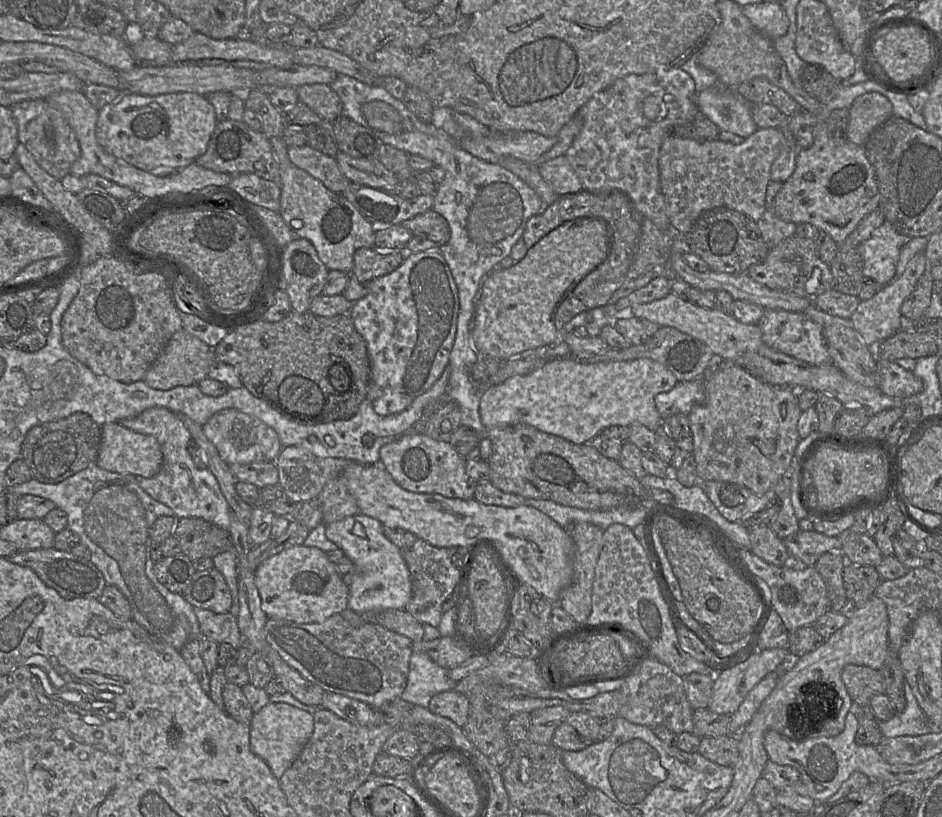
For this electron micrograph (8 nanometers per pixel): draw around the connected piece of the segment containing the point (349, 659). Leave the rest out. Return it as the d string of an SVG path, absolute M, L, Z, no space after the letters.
M340 614L321 623L301 624L268 618L264 627L268 644L304 678L326 692L341 694L378 709L403 693L408 679L412 641L381 625L350 625Z

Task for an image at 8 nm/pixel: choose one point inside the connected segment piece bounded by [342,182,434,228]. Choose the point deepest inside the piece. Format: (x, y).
(382, 208)

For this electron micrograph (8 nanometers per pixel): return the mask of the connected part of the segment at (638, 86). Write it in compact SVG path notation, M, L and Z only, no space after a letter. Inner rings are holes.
M680 67L649 74L629 74L596 93L579 111L582 111L584 125L565 156L581 180L583 188L593 193L621 192L629 198L634 209L643 218L652 221L660 230L668 230L670 221L666 214L666 203L660 187L659 152L670 130L678 124L691 120L699 111L693 78ZM649 96L655 96L661 105L661 110L665 112L662 120L652 121L645 117L643 103Z

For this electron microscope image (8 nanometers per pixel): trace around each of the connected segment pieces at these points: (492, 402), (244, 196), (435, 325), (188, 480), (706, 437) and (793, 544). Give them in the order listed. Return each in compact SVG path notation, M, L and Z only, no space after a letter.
M570 357L554 358L533 372L513 376L486 389L480 399L480 417L485 428L526 424L562 437L574 444L590 443L605 428L640 423L655 431L663 422L655 406L655 396L674 388L678 380L661 363L649 358L630 361L585 363Z
M247 173L233 176L228 186L221 186L233 192L248 204L261 206L272 211L279 211L281 189L277 182L272 182Z
M439 249L406 253L399 267L372 280L366 296L352 304L348 314L366 342L370 359L371 379L366 398L377 414L387 416L404 411L440 378L449 364L459 309L458 289Z
M153 407L133 418L124 419L117 423L137 433L152 435L160 444L163 462L158 473L151 478L137 477L139 486L148 495L171 508L177 519L202 518L229 531L232 511L212 472L207 467L199 469L194 464L187 449L191 434L180 416L166 408Z
M715 357L713 367L702 377L705 400L694 405L688 414L698 480L736 483L757 495L770 495L775 484L790 472L800 441L797 424L802 411L798 405L797 391L765 383L740 365L723 361Z
M801 531L782 540L789 555L801 559L806 566L814 566L826 552L841 552L842 538L826 536L815 531Z

